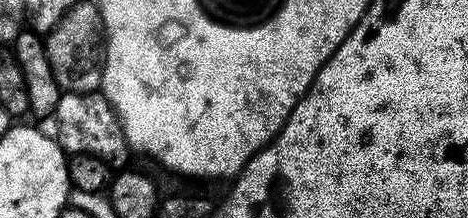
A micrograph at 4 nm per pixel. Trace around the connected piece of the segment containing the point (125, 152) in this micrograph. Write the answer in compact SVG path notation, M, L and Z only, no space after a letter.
M101 92L92 94L62 93L52 115L53 121L58 121L56 139L67 155L87 154L100 156L111 168L122 168L132 155L130 142L124 136L124 128L118 119L118 113Z

